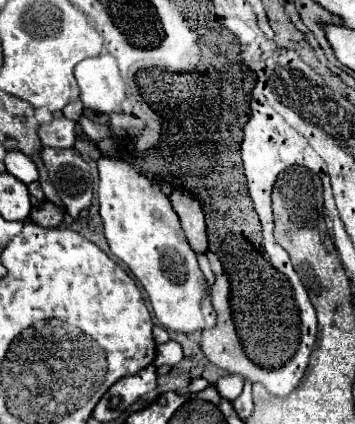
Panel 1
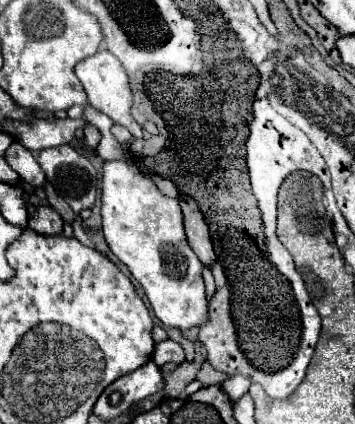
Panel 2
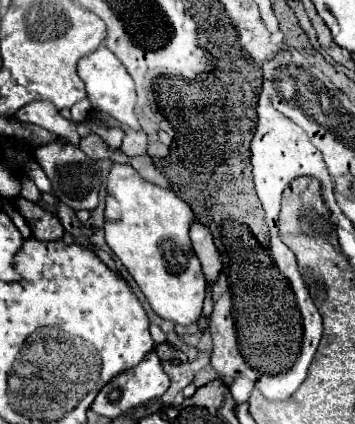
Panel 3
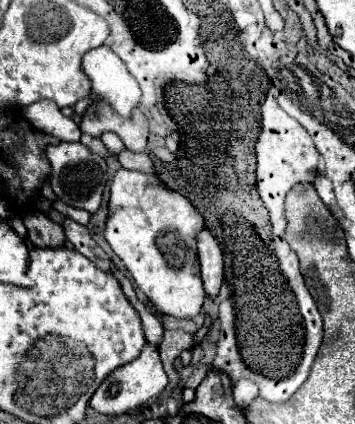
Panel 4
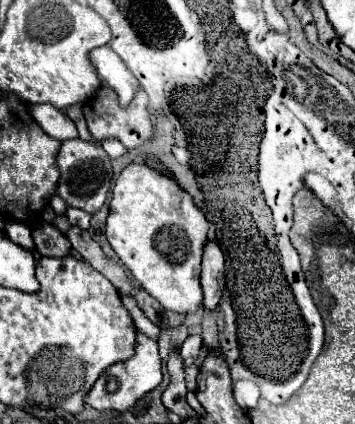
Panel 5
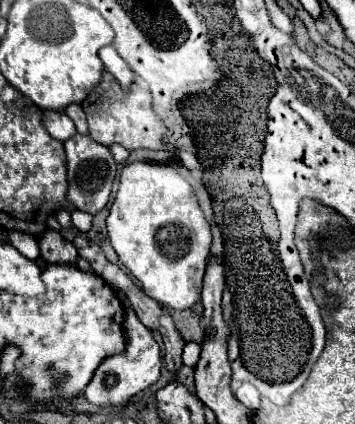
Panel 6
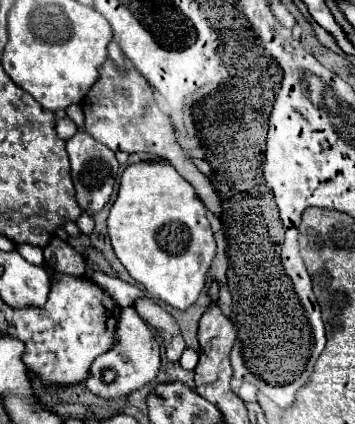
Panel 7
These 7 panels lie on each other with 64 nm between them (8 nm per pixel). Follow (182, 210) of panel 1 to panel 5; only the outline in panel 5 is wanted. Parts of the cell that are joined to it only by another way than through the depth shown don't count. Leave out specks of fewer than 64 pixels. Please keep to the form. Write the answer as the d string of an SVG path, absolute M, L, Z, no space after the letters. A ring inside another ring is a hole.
M208 242L202 256L202 290L204 290L204 308L214 310L220 302L224 290L224 254L222 250Z

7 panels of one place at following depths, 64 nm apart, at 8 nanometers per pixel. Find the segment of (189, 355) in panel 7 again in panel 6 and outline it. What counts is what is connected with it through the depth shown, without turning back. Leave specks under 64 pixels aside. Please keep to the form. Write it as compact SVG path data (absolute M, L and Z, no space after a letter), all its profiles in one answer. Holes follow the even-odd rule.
M186 342L186 346L184 347L182 354L183 365L194 367L200 358L200 352L201 343Z

